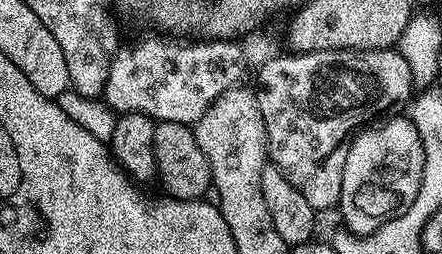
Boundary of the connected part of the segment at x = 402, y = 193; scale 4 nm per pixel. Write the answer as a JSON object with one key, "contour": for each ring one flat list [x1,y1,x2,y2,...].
{"contour":[[400,116,389,117,383,124,376,124,359,131,349,145,346,168,342,172,342,192,338,203,338,211,340,210,341,216,344,217,343,225,349,234,369,236,375,233,391,218,397,218,406,207,414,204,414,196,418,196,424,163,422,142,418,136,418,128,414,128,411,117,396,117]]}

